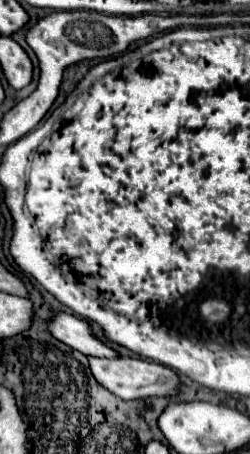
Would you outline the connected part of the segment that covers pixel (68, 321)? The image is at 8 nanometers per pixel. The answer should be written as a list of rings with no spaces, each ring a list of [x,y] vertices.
[[[58,313],[48,327],[50,333],[54,333],[54,337],[58,337],[62,343],[78,349],[88,357],[106,357],[106,359],[120,357],[120,353],[114,347],[110,347],[104,339],[100,339],[92,331],[92,325],[86,319],[68,313]]]

